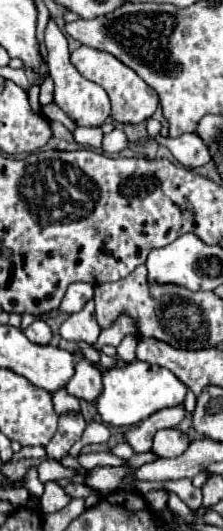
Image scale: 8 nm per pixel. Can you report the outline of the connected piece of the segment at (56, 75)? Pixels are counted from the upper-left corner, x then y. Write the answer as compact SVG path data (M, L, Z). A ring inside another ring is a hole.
M49 19L45 27L45 47L47 47L47 65L49 65L49 75L55 81L55 103L71 117L77 121L77 125L93 125L99 127L105 123L105 119L111 115L111 105L109 97L103 87L99 87L93 81L87 81L85 77L79 75L79 71L71 65L69 51L67 51L67 39L65 33L57 27L53 19Z

